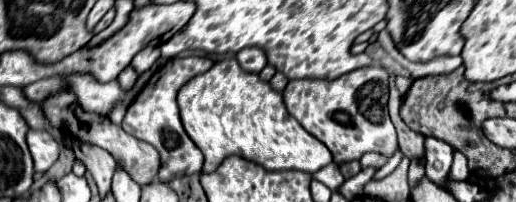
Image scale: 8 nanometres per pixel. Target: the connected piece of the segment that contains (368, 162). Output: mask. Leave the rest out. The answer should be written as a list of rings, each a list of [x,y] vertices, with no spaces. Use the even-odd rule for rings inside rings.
[[[363,154],[361,156],[361,160],[359,160],[359,164],[365,168],[365,166],[373,166],[373,168],[379,168],[379,166],[383,166],[387,162],[387,158],[385,156],[379,156],[379,154]]]

